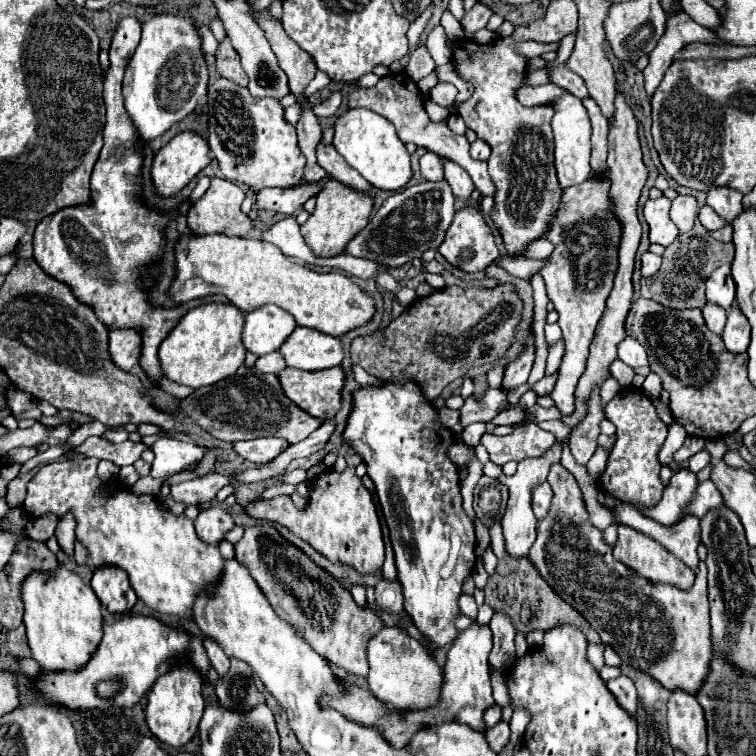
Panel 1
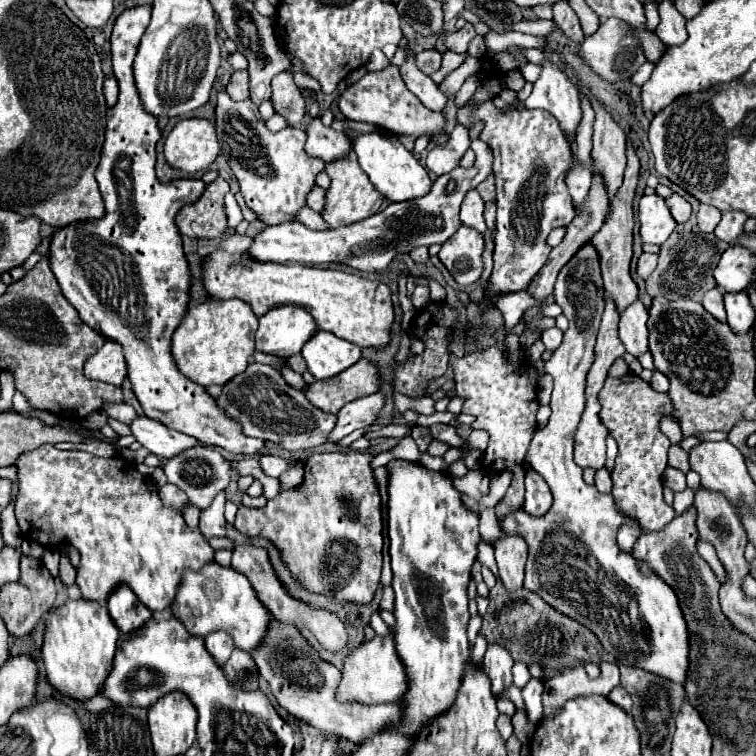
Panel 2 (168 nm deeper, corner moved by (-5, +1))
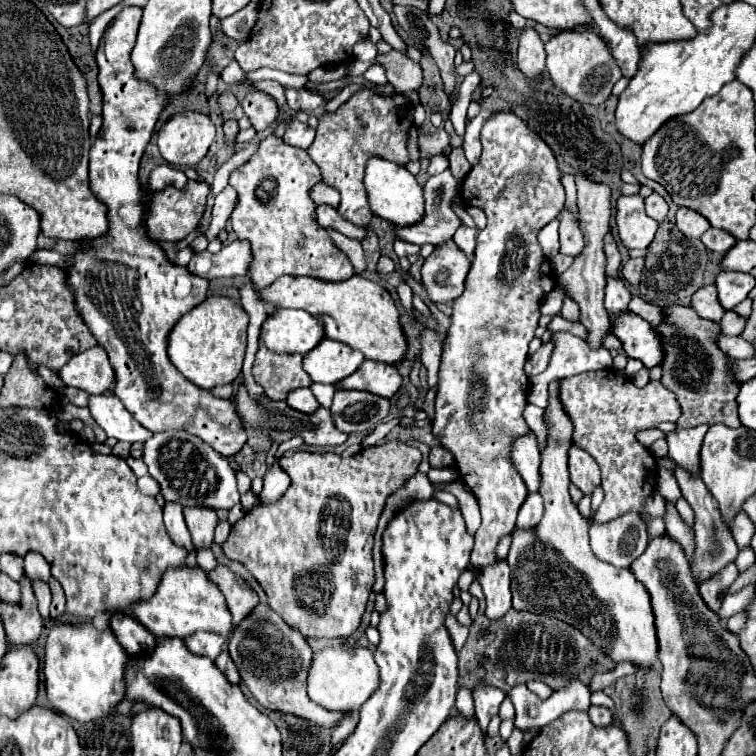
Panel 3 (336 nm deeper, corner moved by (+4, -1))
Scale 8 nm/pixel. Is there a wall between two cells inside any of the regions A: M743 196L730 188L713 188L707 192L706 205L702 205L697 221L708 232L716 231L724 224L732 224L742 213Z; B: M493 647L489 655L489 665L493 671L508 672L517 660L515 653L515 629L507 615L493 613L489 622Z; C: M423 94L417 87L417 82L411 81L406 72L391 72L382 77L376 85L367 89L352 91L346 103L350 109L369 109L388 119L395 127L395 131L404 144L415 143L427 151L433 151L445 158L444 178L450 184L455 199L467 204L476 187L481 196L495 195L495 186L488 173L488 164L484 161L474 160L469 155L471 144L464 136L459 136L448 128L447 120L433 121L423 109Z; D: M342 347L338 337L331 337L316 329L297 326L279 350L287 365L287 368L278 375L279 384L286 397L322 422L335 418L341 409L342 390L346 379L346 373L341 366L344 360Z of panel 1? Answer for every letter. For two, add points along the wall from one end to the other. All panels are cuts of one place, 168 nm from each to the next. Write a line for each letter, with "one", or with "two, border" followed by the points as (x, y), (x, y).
A: two, border (706, 204), (715, 213), (725, 223)
B: one
C: two, border (445, 159), (448, 158), (455, 162), (470, 177), (475, 186)
D: two, border (340, 366), (319, 371), (305, 371), (300, 368), (287, 367)

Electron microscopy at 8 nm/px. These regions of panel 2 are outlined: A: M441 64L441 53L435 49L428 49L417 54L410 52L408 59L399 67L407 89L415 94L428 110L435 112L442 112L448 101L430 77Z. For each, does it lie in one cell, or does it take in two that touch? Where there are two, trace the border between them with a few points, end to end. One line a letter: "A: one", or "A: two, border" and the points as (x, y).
A: two, border (414, 54), (414, 63), (429, 77)

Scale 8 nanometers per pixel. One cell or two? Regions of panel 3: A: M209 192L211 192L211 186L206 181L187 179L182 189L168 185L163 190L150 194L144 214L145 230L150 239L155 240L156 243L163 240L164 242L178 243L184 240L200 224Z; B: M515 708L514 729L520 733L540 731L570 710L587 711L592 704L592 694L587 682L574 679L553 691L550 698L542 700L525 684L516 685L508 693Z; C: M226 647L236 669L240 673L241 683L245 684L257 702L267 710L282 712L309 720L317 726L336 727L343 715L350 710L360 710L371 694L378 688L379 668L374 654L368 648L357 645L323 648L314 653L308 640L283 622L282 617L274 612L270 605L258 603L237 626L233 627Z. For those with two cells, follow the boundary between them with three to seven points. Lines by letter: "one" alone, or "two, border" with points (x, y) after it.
A: one
B: one
C: two, border (313, 654), (306, 677), (307, 695), (315, 703), (326, 709), (339, 711), (343, 714)

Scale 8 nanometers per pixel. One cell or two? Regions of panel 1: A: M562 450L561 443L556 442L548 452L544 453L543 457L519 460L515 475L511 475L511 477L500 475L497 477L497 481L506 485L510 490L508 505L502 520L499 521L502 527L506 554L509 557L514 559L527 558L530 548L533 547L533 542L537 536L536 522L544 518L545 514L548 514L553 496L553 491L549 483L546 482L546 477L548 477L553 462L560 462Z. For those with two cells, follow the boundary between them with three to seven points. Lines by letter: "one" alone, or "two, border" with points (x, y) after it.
A: two, border (545, 482), (535, 485), (530, 492), (531, 510), (537, 519)

